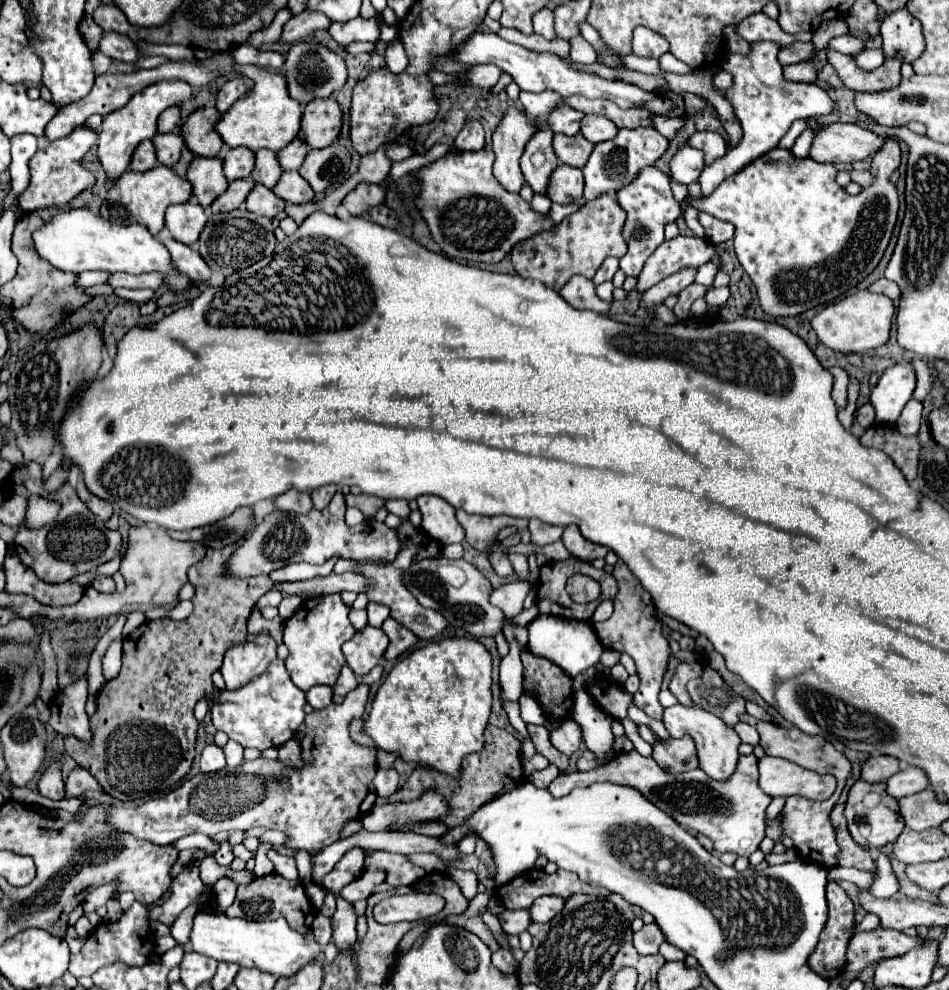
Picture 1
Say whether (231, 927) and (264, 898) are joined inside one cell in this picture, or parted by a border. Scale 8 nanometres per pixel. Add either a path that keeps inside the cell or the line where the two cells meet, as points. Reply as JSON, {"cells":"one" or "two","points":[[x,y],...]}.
{"cells":"two","points":[[224,913],[227,917],[243,918],[258,922],[272,921],[284,917],[288,924],[294,927],[294,930],[305,935],[311,933]]}

